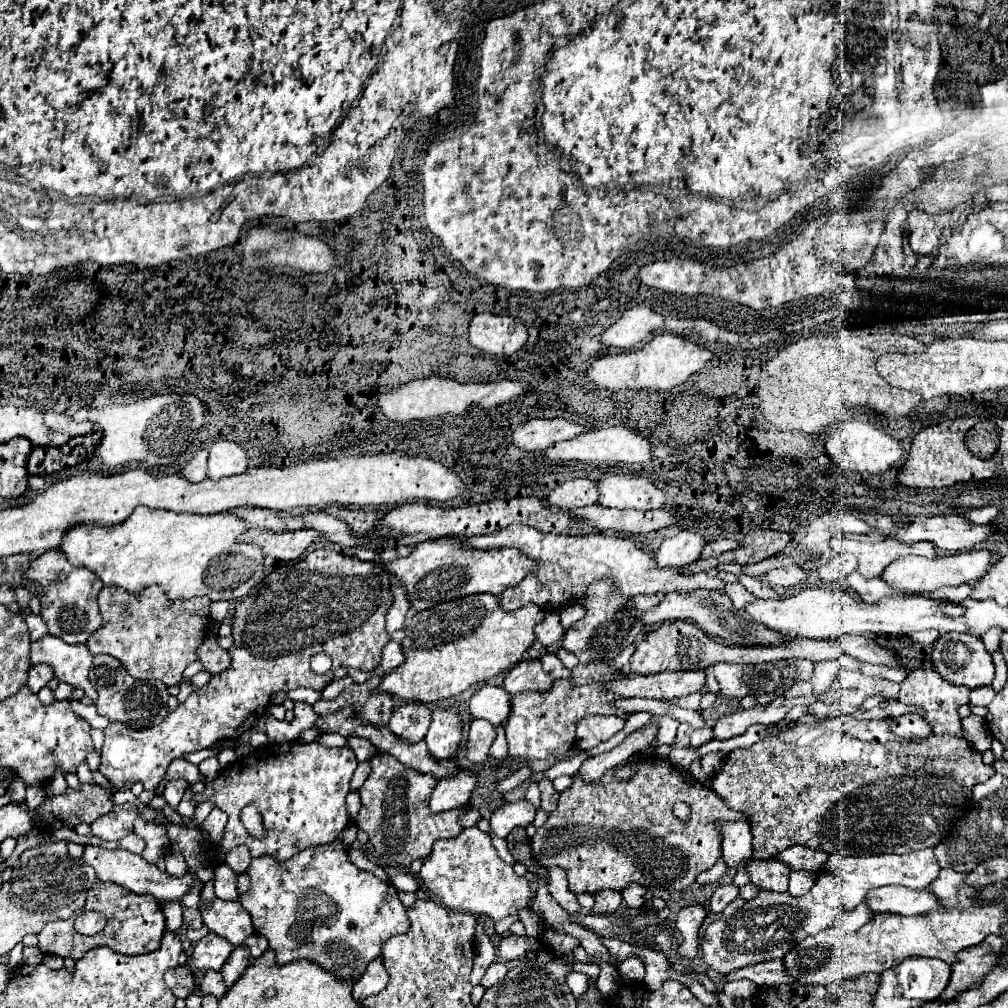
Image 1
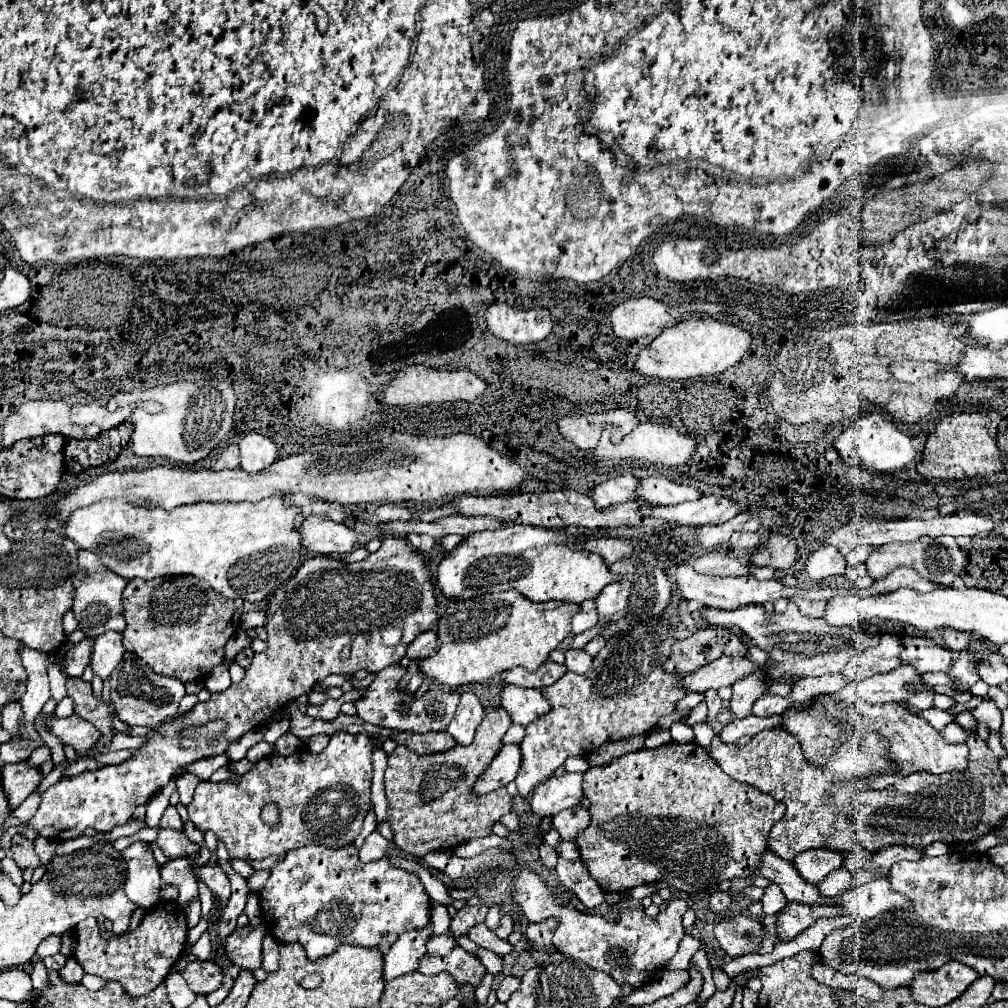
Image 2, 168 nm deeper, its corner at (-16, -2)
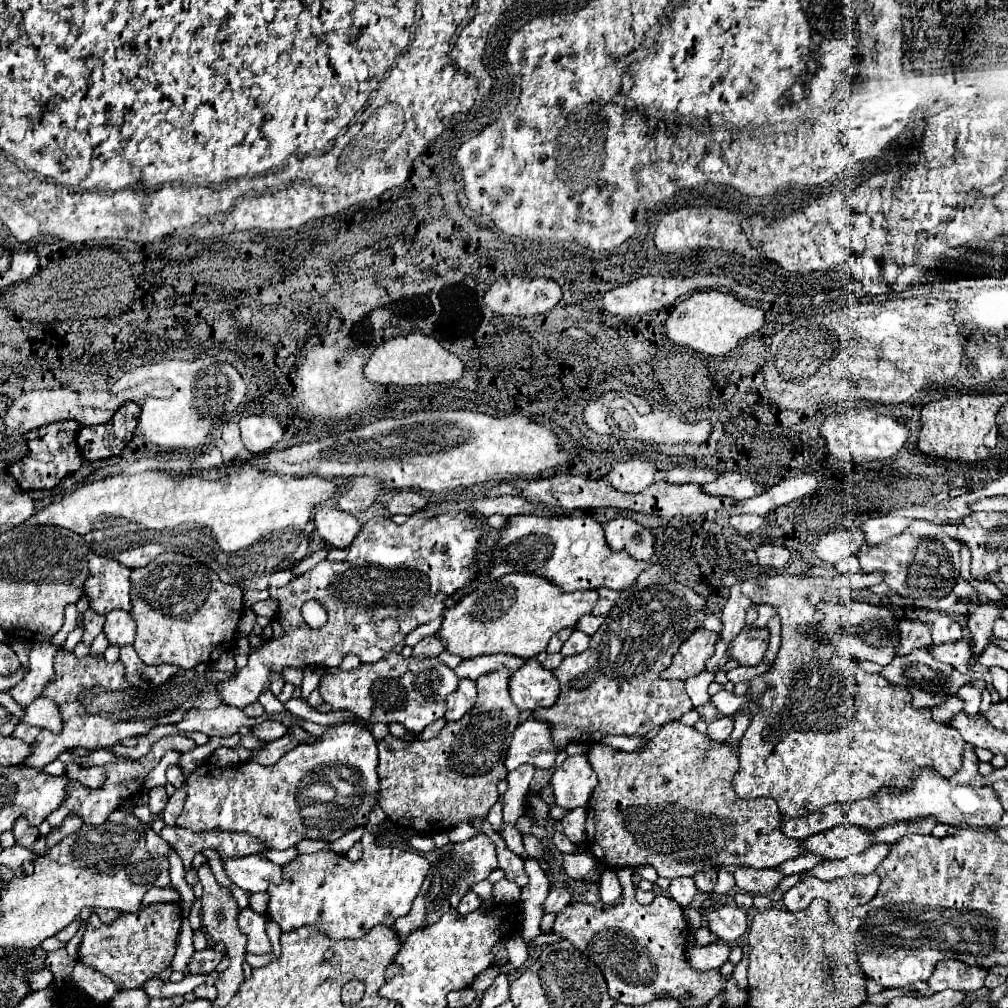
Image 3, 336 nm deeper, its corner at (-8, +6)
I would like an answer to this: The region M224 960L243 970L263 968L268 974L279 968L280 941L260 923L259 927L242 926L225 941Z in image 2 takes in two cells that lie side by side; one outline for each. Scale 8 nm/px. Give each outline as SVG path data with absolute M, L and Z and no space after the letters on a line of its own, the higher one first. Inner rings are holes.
M260 923L259 927L242 926L225 941L224 960L240 966L243 970L255 971L263 963L263 940L267 935L267 928Z
M267 934L263 940L263 963L262 968L268 973L276 972L279 968L279 948L280 941L276 940L272 934Z

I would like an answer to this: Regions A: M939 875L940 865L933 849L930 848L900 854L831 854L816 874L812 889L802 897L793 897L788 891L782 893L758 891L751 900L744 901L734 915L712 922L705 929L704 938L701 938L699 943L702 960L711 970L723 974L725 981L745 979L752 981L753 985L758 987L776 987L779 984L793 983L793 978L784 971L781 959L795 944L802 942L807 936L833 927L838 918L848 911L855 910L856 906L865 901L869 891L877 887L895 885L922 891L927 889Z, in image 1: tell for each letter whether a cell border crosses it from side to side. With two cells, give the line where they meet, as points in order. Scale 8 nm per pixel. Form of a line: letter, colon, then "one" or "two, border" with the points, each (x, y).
A: two, border (780, 959), (769, 959), (748, 964), (744, 967), (732, 969), (724, 975)

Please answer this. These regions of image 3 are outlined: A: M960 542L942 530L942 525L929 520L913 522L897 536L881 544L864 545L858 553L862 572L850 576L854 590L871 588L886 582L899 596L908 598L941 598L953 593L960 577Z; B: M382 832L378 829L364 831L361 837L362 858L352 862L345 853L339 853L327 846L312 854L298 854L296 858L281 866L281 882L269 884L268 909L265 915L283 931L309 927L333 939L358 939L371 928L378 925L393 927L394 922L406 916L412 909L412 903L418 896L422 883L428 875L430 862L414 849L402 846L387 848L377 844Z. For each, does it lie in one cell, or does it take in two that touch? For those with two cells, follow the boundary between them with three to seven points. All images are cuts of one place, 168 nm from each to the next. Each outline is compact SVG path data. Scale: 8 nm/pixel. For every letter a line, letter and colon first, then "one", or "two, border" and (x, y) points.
A: two, border (862, 572), (882, 572), (885, 576), (885, 581)
B: one

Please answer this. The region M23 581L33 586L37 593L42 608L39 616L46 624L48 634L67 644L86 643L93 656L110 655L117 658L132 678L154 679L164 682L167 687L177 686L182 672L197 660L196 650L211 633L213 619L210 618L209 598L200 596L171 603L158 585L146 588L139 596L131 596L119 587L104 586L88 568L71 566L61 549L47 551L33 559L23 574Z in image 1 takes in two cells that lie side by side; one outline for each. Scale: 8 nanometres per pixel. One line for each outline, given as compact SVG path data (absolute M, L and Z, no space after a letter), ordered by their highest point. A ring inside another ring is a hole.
M61 549L47 551L33 559L23 574L23 581L33 586L37 593L42 608L39 616L46 624L48 634L67 644L81 644L99 629L102 618L97 598L104 584L88 568L71 566Z
M152 585L139 596L131 596L127 591L116 586L104 586L97 598L102 623L99 629L86 640L88 650L96 655L110 655L117 658L132 678L158 680L167 687L177 686L186 667L197 660L196 650L211 633L209 607L211 600L207 597L182 599L171 603L158 585Z

